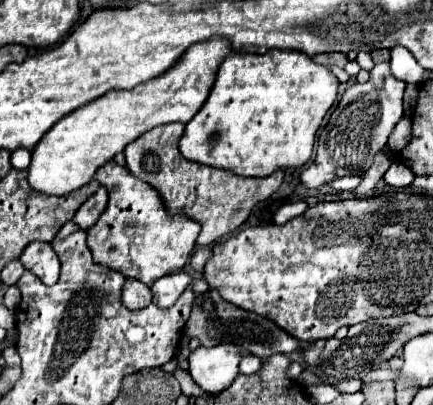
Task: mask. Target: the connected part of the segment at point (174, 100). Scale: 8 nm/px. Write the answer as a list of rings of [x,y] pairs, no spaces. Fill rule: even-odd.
[[[211,38],[211,42],[191,46],[175,70],[169,70],[167,74],[131,90],[109,90],[107,94],[95,98],[91,104],[77,108],[61,118],[31,150],[31,164],[27,168],[29,186],[41,194],[69,194],[91,182],[97,168],[113,160],[115,154],[123,152],[125,146],[139,134],[145,134],[157,124],[187,124],[207,100],[217,68],[229,52],[231,50],[227,50],[227,42]]]

